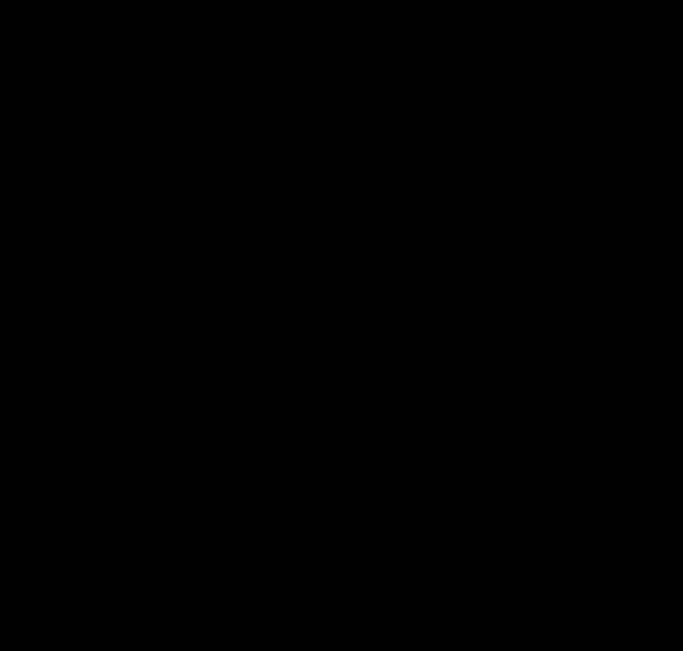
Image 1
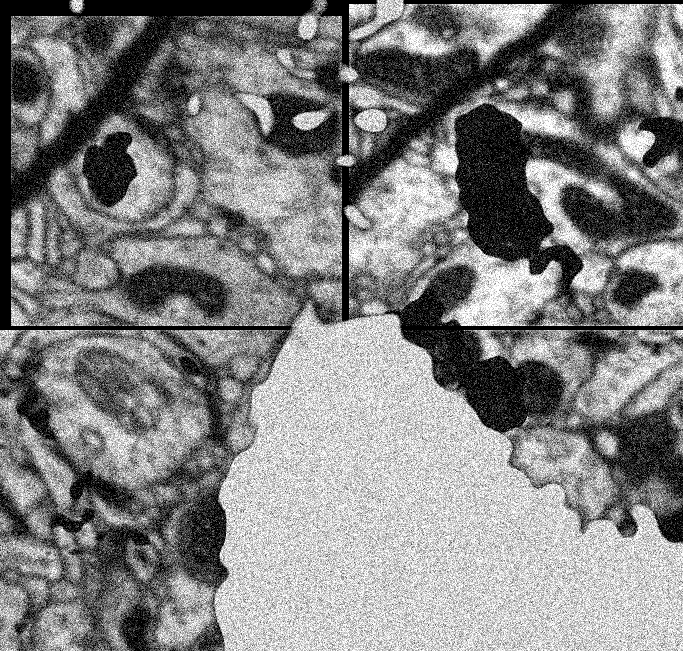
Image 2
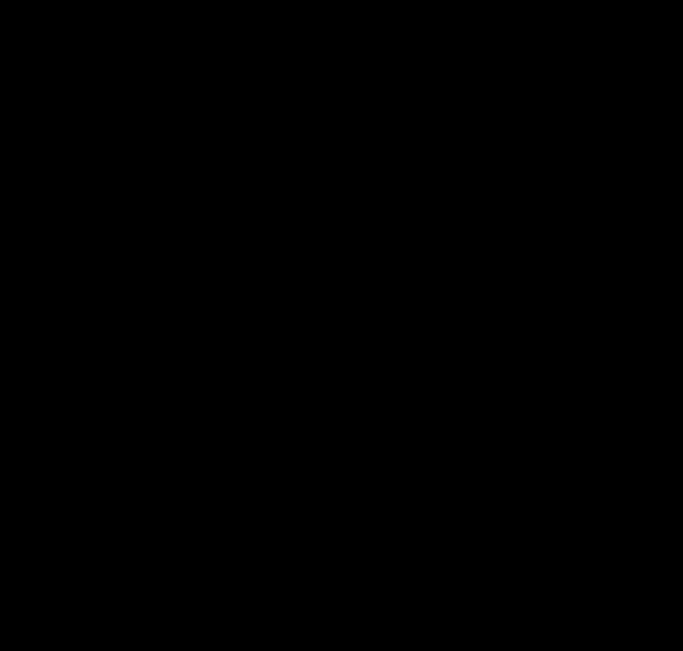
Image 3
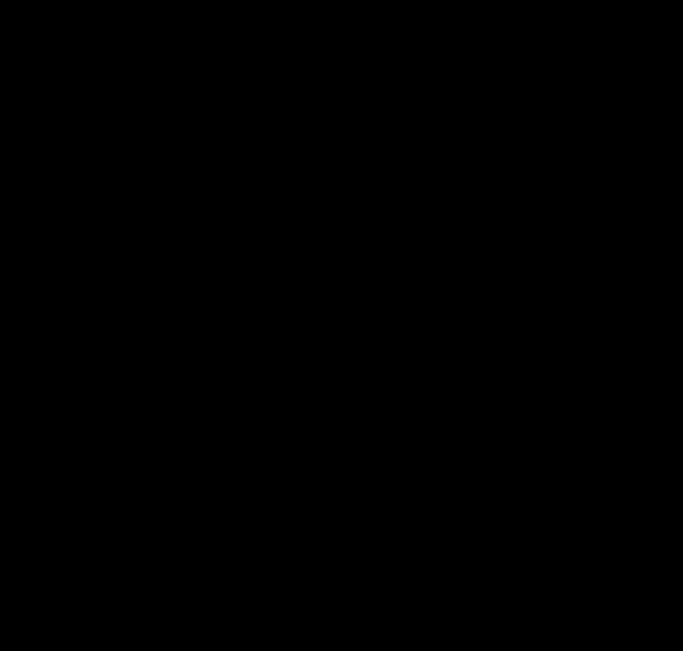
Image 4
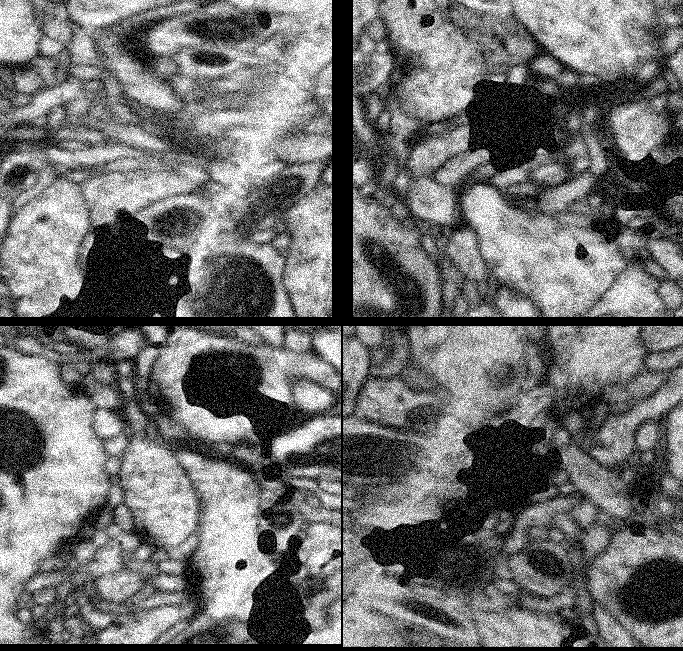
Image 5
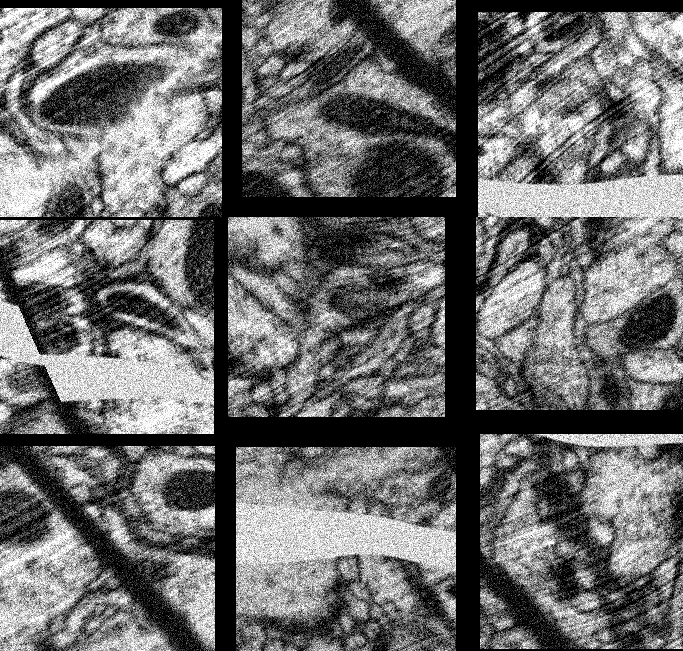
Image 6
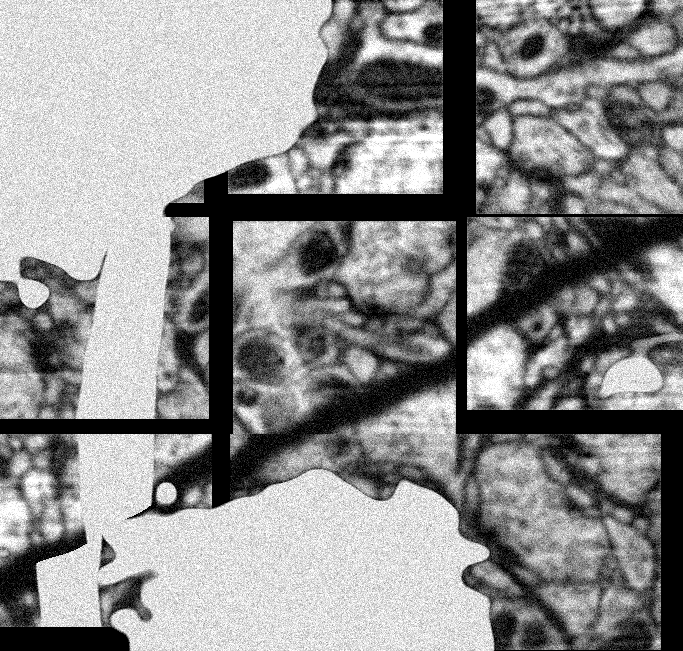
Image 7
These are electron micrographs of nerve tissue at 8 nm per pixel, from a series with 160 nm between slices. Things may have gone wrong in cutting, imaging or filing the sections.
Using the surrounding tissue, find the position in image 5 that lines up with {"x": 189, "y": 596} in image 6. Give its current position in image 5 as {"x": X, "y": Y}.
{"x": 228, "y": 493}

